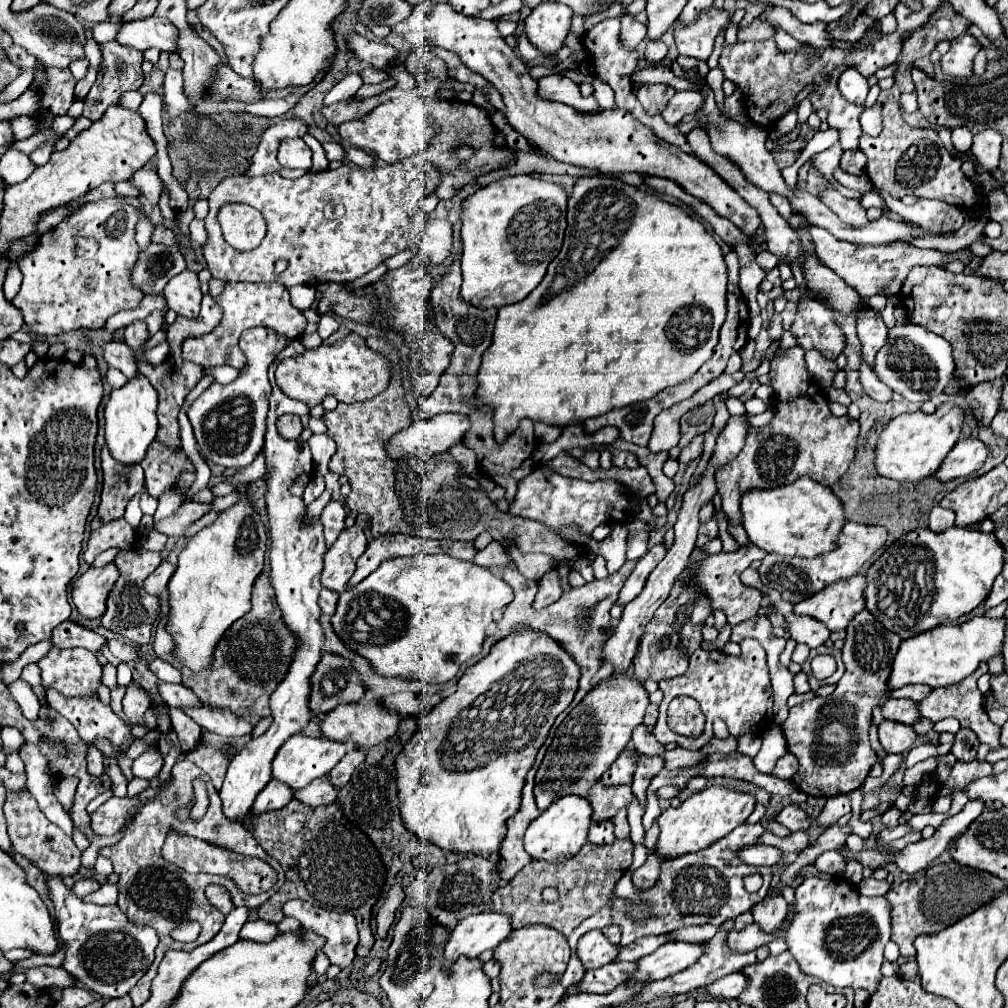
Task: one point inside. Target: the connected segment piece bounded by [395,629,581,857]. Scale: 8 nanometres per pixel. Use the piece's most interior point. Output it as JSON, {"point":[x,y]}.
{"point":[460,776]}

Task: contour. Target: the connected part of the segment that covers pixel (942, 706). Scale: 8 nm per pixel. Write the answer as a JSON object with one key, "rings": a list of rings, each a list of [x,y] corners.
{"rings":[[[979,665],[979,669],[975,673],[971,673],[969,677],[965,677],[965,681],[959,681],[957,685],[933,689],[933,693],[921,701],[919,711],[921,711],[921,717],[931,719],[931,721],[939,721],[939,719],[945,719],[945,717],[955,717],[955,719],[961,721],[961,727],[973,729],[981,743],[989,745],[991,749],[999,749],[1001,747],[1001,743],[999,743],[1001,727],[989,721],[989,717],[983,709],[983,694],[977,689],[977,679],[983,675],[983,671],[987,671],[987,665]]]}

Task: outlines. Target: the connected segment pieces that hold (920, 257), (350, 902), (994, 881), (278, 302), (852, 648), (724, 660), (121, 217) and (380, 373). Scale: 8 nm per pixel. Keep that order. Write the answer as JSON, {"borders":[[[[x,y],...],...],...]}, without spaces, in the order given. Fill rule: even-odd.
{"borders":[[[[811,227],[811,241],[815,245],[815,255],[821,263],[825,263],[827,267],[831,267],[839,277],[841,277],[847,284],[851,285],[857,290],[857,293],[863,299],[869,299],[871,295],[887,295],[887,293],[897,293],[901,289],[901,283],[905,281],[905,277],[909,275],[909,271],[915,265],[937,265],[943,267],[955,259],[963,261],[965,267],[969,269],[979,269],[985,257],[973,257],[969,247],[959,249],[955,253],[943,253],[937,249],[919,249],[911,243],[905,241],[893,241],[893,243],[885,243],[885,245],[869,245],[869,247],[855,247],[849,245],[847,241],[839,241],[837,237],[833,237],[829,231],[821,229],[821,227]]],[[[293,797],[283,809],[261,813],[255,823],[255,841],[281,863],[287,875],[285,885],[257,909],[257,915],[265,921],[279,923],[283,915],[279,905],[289,899],[303,899],[327,909],[351,911],[359,925],[357,957],[367,957],[375,943],[371,931],[371,909],[383,891],[387,875],[373,841],[347,821],[339,801],[311,807]]],[[[957,861],[949,863],[937,863],[917,877],[911,877],[903,881],[901,885],[893,887],[885,897],[891,903],[893,909],[893,941],[899,945],[903,957],[913,957],[915,947],[913,941],[921,933],[937,933],[949,925],[953,925],[957,919],[963,919],[965,915],[973,913],[981,905],[987,905],[997,895],[1001,895],[1007,889],[1007,883],[987,871],[971,869],[967,865],[961,865]]],[[[227,283],[223,293],[217,297],[217,305],[223,309],[221,323],[203,337],[187,337],[181,343],[183,359],[191,361],[199,367],[213,367],[213,365],[233,365],[241,369],[245,365],[245,357],[237,355],[239,351],[239,335],[251,327],[271,327],[277,329],[279,335],[285,337],[301,337],[307,319],[295,309],[289,301],[289,293],[279,283]]],[[[863,609],[847,627],[843,663],[845,673],[837,683],[837,689],[829,697],[813,697],[789,709],[789,717],[783,723],[783,733],[789,751],[799,759],[799,771],[793,775],[793,783],[807,795],[831,797],[839,793],[851,793],[859,789],[877,761],[877,753],[869,743],[871,711],[875,705],[885,703],[891,697],[889,675],[891,659],[899,649],[901,637],[885,629],[867,609]]],[[[753,639],[741,641],[741,655],[739,657],[725,655],[723,651],[717,651],[717,649],[713,649],[713,651],[697,649],[691,655],[689,669],[679,677],[661,681],[659,687],[665,697],[659,703],[659,719],[653,729],[653,735],[657,737],[657,741],[661,745],[667,745],[669,741],[673,741],[673,743],[681,745],[683,749],[701,749],[705,745],[705,741],[709,741],[709,737],[713,735],[713,721],[715,719],[723,719],[733,737],[743,735],[743,733],[757,735],[773,719],[773,713],[771,713],[773,692],[767,661],[765,661],[765,653],[763,653],[761,645]],[[679,695],[693,697],[701,703],[701,711],[705,715],[705,731],[699,737],[683,737],[679,733],[673,733],[667,727],[667,705],[673,697],[679,697]]],[[[111,197],[85,203],[75,213],[65,217],[57,227],[39,237],[37,247],[21,257],[21,261],[17,261],[23,273],[23,285],[13,299],[13,305],[17,305],[25,315],[29,333],[51,337],[77,329],[101,329],[111,315],[123,309],[135,309],[139,305],[139,301],[143,299],[143,291],[131,283],[131,271],[139,255],[139,247],[135,241],[135,227],[139,219],[139,209],[123,203],[121,197]]],[[[351,333],[331,347],[307,349],[303,355],[283,361],[275,371],[275,379],[289,397],[305,401],[309,407],[321,403],[325,395],[335,395],[341,403],[357,403],[369,401],[389,387],[391,363],[383,353],[369,349],[363,337]]]]}

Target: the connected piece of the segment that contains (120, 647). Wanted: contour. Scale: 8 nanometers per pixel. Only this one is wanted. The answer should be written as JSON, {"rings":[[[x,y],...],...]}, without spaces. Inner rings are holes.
{"rings":[[[111,639],[109,641],[109,651],[119,659],[119,661],[133,661],[137,657],[137,651],[131,643],[121,641],[121,639]]]}

